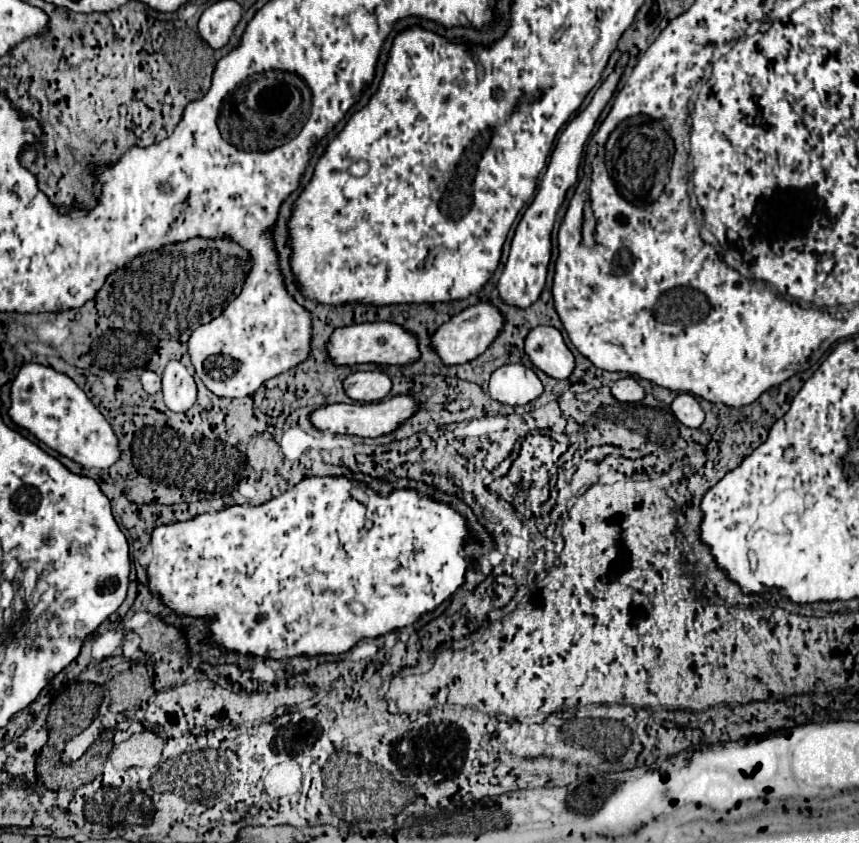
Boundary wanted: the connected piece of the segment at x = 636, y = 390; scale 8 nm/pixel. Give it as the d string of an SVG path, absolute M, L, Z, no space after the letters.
M625 377L625 379L615 381L611 387L611 393L617 401L623 401L623 403L637 403L645 397L643 387L633 377Z

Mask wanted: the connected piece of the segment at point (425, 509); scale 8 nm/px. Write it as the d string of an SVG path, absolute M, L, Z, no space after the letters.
M311 477L311 479L303 479L293 489L281 493L279 497L259 507L235 505L219 513L197 515L187 523L157 527L151 539L153 561L149 563L149 589L153 593L159 593L161 599L177 613L195 615L195 617L199 615L213 617L209 631L213 633L211 639L221 649L251 653L257 657L271 657L271 659L285 659L293 655L345 653L363 637L377 637L397 627L411 625L417 617L421 617L427 611L433 611L449 595L453 595L457 587L461 587L465 581L463 575L467 569L467 561L461 549L463 549L463 539L467 535L469 533L467 533L465 519L459 513L455 513L449 505L435 503L427 497L419 497L415 491L393 491L389 497L379 497L371 489L363 487L361 483L347 481L343 477Z

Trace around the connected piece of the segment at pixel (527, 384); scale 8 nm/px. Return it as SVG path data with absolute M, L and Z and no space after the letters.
M521 363L503 365L491 375L489 393L499 403L525 405L543 395L543 383L533 369Z

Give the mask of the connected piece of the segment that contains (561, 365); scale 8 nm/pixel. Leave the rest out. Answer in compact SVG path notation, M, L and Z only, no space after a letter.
M535 327L525 339L525 351L533 365L553 379L567 379L575 369L573 353L565 345L561 331L555 327Z

